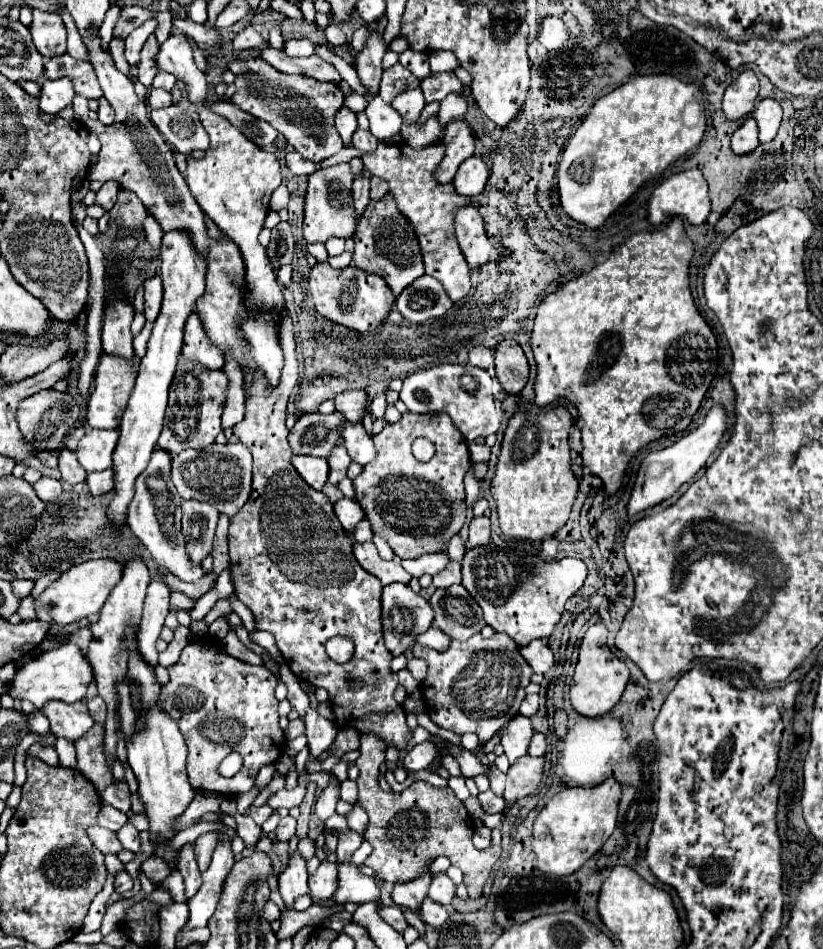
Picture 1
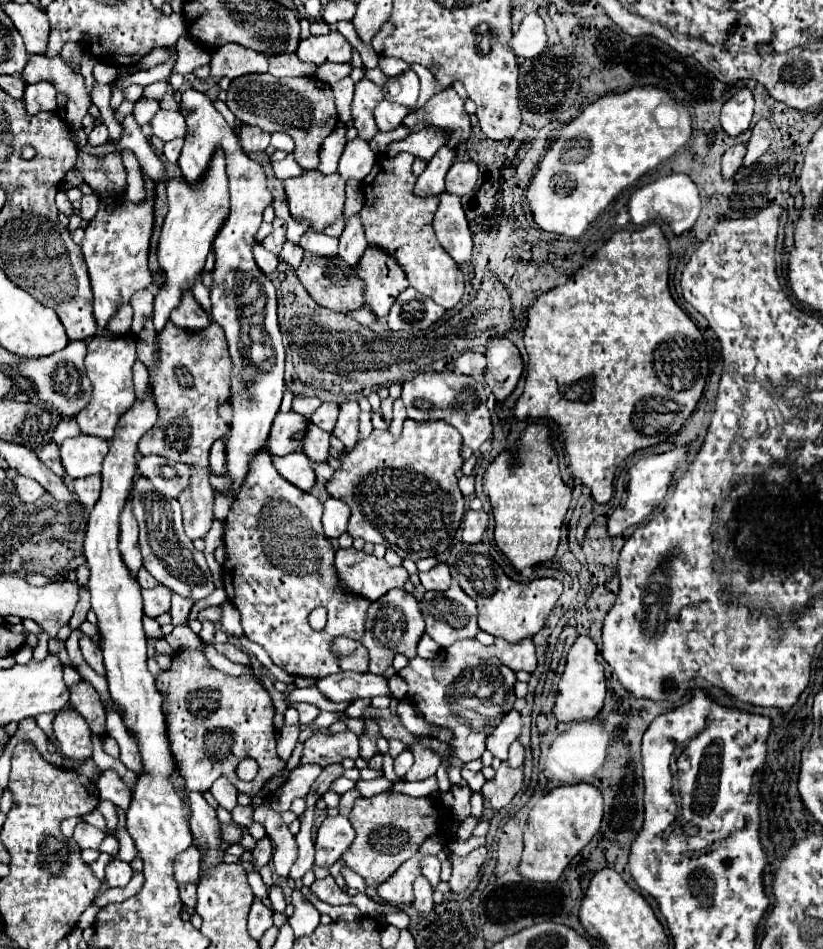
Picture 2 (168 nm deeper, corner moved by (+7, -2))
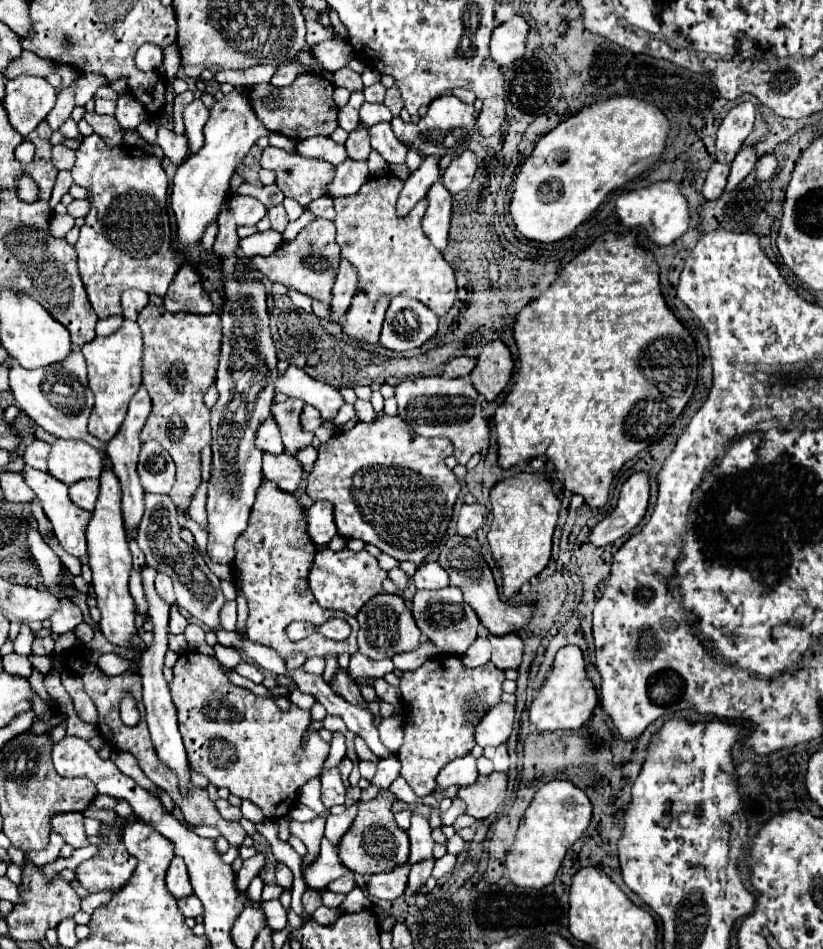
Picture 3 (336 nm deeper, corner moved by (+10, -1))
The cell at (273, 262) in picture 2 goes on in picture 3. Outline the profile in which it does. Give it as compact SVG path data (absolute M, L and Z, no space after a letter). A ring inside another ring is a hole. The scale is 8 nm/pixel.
M269 229L265 232L257 232L249 237L240 239L239 246L247 258L257 254L271 254L277 246L283 242L282 234Z

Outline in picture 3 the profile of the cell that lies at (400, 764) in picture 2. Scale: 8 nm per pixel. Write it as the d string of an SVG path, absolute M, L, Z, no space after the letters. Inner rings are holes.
M385 758L385 760L379 760L377 764L377 772L375 776L369 780L373 786L379 786L379 788L389 788L391 782L399 776L399 770L401 770L401 762L397 762L397 758Z

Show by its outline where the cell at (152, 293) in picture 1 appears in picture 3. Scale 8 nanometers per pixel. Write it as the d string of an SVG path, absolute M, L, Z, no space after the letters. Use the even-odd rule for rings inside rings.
M125 290L125 294L121 294L123 316L127 320L137 320L145 304L149 304L149 294L145 294L143 290Z

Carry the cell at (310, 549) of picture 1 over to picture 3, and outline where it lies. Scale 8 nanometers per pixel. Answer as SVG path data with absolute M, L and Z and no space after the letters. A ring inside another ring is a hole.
M261 482L261 490L257 492L257 500L253 504L249 526L245 534L237 540L235 546L235 562L233 570L237 574L237 586L243 590L247 602L249 602L249 618L247 618L247 636L253 638L253 642L259 642L263 646L275 648L283 658L287 658L293 652L303 652L307 658L311 656L325 656L325 654L355 654L357 652L357 630L359 622L349 616L335 610L321 610L317 606L317 600L313 598L313 592L309 590L309 584L305 582L305 574L309 572L309 566L313 562L313 554L317 548L305 534L301 534L301 514L305 510L301 508L299 500L293 494L285 494L283 490L277 490L271 482ZM329 618L343 618L351 626L351 634L343 642L335 642L325 638L323 634L313 634L309 638L303 638L299 642L291 642L285 634L287 624L293 620L305 620L313 624L323 624Z

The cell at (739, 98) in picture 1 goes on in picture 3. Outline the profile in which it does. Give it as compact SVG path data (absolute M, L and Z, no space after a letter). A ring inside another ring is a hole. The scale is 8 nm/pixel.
M751 102L737 104L729 114L723 118L719 130L717 130L717 150L715 150L715 162L731 164L737 152L741 150L745 138L753 130L755 120L755 108Z

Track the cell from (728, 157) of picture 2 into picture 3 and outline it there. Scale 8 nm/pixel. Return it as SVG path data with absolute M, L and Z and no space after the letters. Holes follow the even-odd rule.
M713 164L709 168L709 172L707 172L707 178L705 178L705 184L703 184L703 190L701 190L703 200L707 200L707 202L717 200L725 190L727 176L729 176L729 166Z

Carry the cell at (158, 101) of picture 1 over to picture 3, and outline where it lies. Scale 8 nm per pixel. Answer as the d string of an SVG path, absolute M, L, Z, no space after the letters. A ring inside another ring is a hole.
M121 94L117 98L115 118L123 128L137 128L143 120L149 118L149 114L145 114L145 108L141 108L141 102L137 102L131 94Z

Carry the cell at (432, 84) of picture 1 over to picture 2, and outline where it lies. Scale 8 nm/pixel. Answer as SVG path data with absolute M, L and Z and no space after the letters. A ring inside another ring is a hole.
M448 87L446 91L434 95L424 107L410 111L410 115L404 119L404 125L412 127L414 131L426 125L436 125L448 131L462 129L460 141L466 141L470 131L470 117L464 111L464 99L452 87Z

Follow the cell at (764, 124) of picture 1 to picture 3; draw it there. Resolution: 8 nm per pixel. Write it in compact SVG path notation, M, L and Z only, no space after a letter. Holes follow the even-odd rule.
M743 148L737 158L733 160L731 164L731 174L727 178L727 186L725 186L725 192L731 192L737 188L737 184L741 180L747 178L747 174L755 168L755 162L757 162L757 156L755 156L755 148Z

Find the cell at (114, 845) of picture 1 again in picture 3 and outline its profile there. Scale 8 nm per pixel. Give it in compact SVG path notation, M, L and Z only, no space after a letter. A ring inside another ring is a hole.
M61 812L51 818L51 828L57 832L69 846L83 848L87 846L87 834L83 828L83 814L79 812Z

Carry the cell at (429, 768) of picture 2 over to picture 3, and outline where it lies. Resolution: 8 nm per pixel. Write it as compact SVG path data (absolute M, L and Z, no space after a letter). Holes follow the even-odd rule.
M435 656L421 668L401 674L401 694L405 708L405 738L397 750L401 760L401 776L417 796L429 796L437 784L435 778L445 764L467 756L473 742L473 722L485 706L501 702L501 684L505 676L491 662L479 668L465 668L455 656Z

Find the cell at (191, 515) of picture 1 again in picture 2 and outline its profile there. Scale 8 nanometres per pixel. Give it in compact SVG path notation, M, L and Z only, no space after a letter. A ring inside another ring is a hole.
M148 321L136 335L136 345L140 361L150 371L154 401L158 405L156 427L152 427L152 431L140 439L138 453L144 457L160 455L192 465L192 483L184 493L178 495L178 503L182 505L186 535L192 541L204 539L214 521L214 491L208 483L208 453L212 443L228 433L228 427L218 413L222 403L230 405L232 361L228 355L224 331L220 325L210 323L210 327L204 329L204 335L188 335L188 331L178 331L174 323L168 323L164 331L156 333L152 321ZM156 347L160 349L158 361L154 359Z

